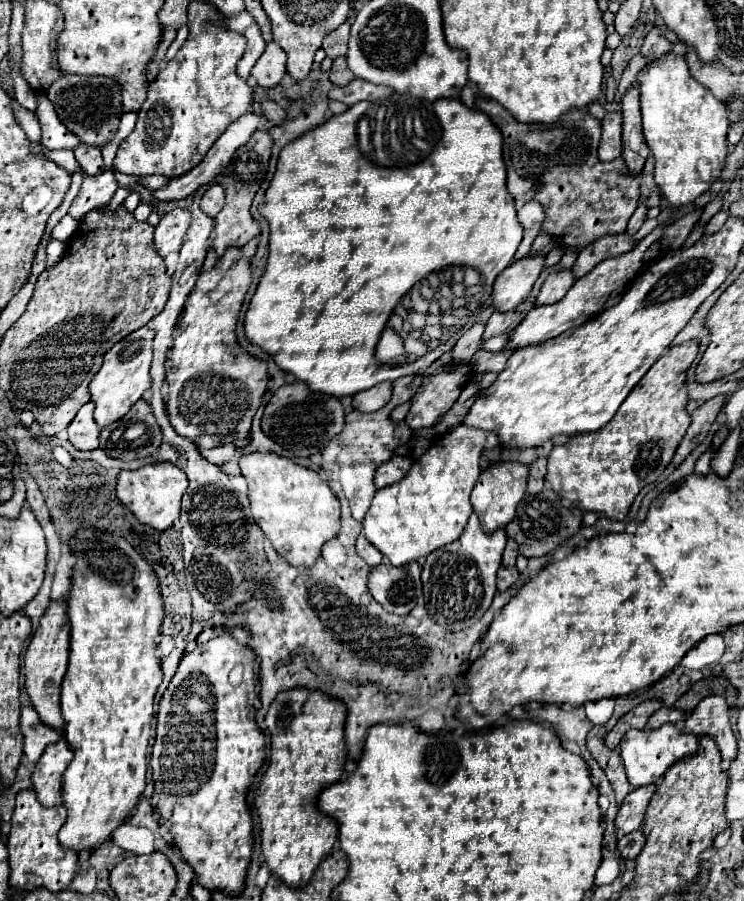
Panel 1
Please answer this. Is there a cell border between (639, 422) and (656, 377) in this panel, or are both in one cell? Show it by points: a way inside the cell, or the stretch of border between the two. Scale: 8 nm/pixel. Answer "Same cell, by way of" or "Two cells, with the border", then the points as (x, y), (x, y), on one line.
Same cell, by way of (640, 413), (659, 392)

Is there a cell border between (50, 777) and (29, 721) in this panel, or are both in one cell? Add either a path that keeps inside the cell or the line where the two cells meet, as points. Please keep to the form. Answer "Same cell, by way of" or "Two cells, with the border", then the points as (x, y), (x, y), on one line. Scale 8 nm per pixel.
Two cells, with the border (35, 764), (38, 762), (38, 759), (42, 756), (44, 749), (46, 749), (48, 745), (51, 745), (52, 743), (59, 741), (63, 737)

